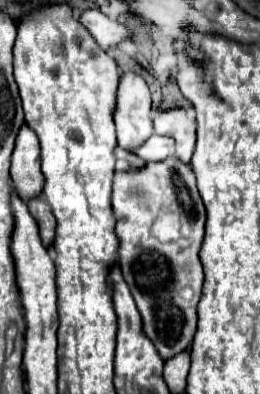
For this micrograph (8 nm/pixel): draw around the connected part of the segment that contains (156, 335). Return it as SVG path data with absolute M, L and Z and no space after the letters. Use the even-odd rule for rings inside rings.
M175 155L157 163L145 163L141 169L115 171L111 211L115 217L115 233L119 239L119 265L123 277L137 303L143 333L151 339L163 361L189 349L197 329L197 303L203 285L203 267L199 249L205 235L205 207L195 187L195 175L189 163L179 161Z

